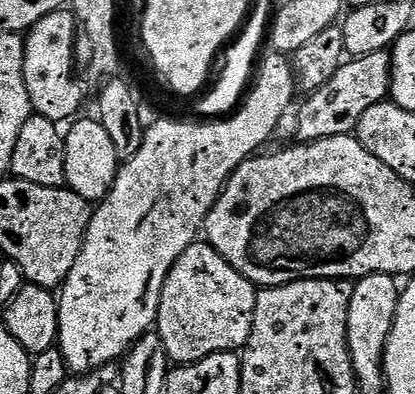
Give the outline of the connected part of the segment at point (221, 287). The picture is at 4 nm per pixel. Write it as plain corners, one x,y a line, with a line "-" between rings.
196,240
189,248
185,248
165,280
159,305
157,333
163,341
168,359
175,364
186,364
200,362
211,354
242,351
253,328
256,293
255,283
241,276
241,272
229,265
206,241

